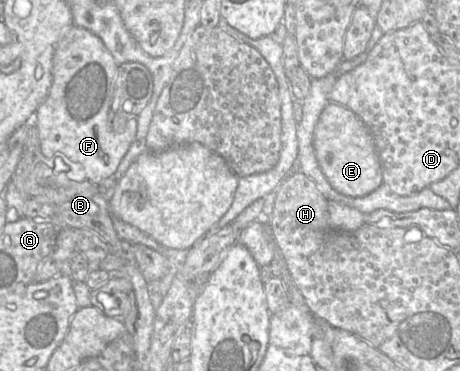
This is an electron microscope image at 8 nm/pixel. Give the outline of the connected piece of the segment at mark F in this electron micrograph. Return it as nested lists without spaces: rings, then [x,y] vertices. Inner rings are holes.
[[[72,24],[66,28],[55,46],[52,58],[52,83],[46,98],[38,106],[33,119],[38,129],[39,148],[44,158],[62,158],[69,170],[68,178],[88,180],[94,184],[111,177],[135,139],[137,118],[131,118],[122,132],[115,132],[110,123],[114,79],[118,65],[103,41],[87,29]]]

